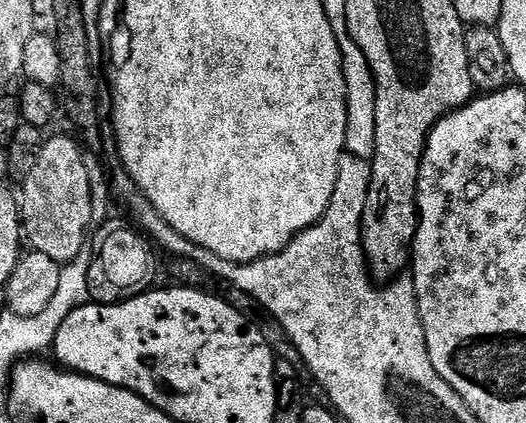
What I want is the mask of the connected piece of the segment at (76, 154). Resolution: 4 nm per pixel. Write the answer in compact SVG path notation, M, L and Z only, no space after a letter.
M55 135L39 151L35 164L27 171L21 195L21 231L31 244L30 250L45 253L59 264L67 264L88 246L87 230L92 230L89 176L83 160L84 148L74 143L67 135Z

